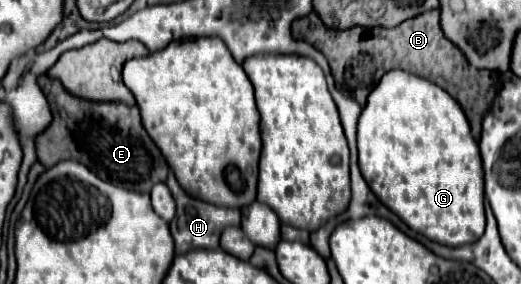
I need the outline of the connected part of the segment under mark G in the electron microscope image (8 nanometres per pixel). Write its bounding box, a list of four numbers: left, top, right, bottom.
[357,72,485,246]

